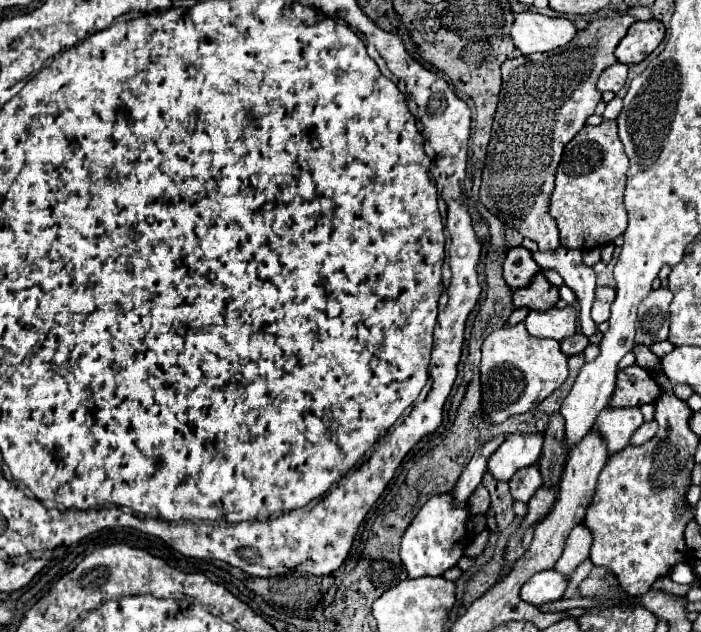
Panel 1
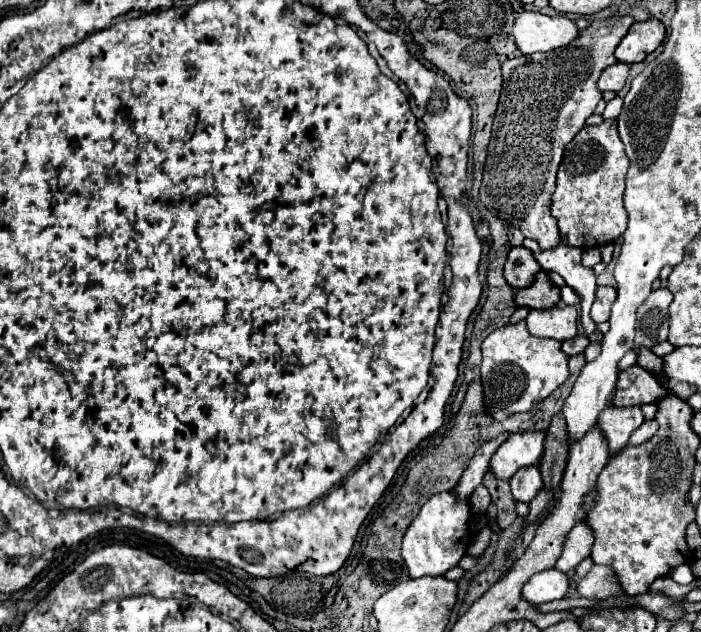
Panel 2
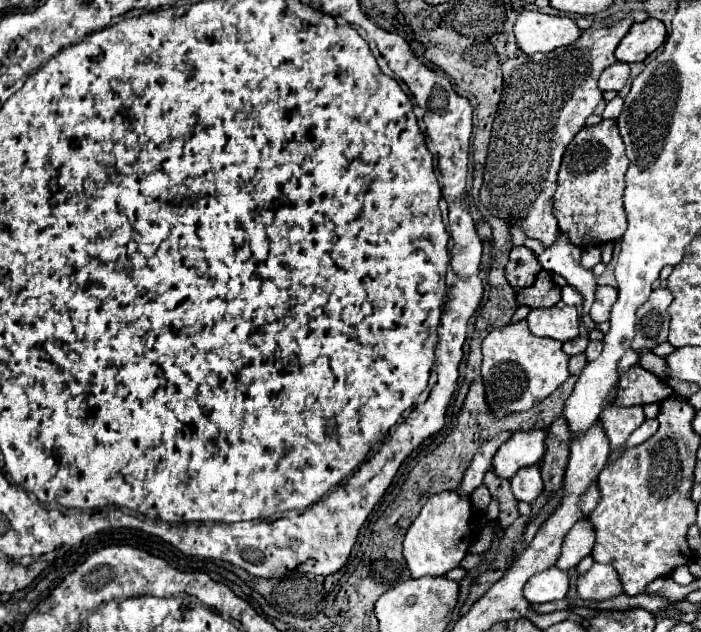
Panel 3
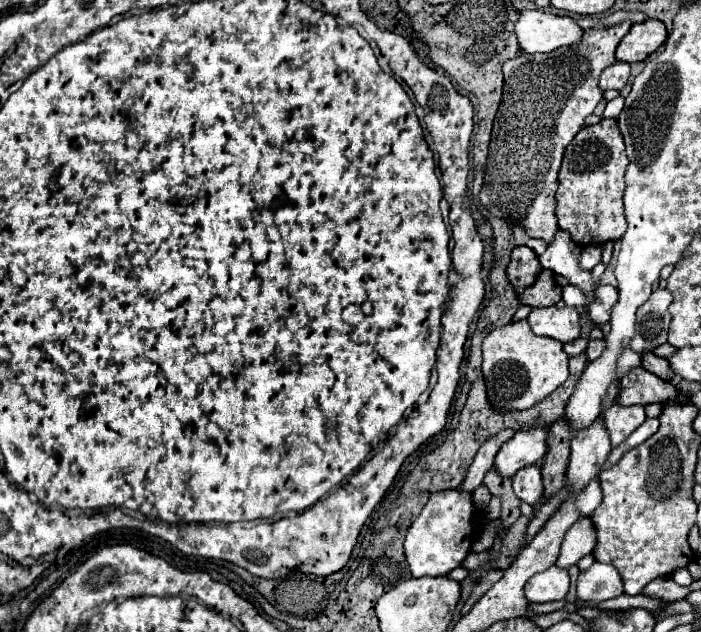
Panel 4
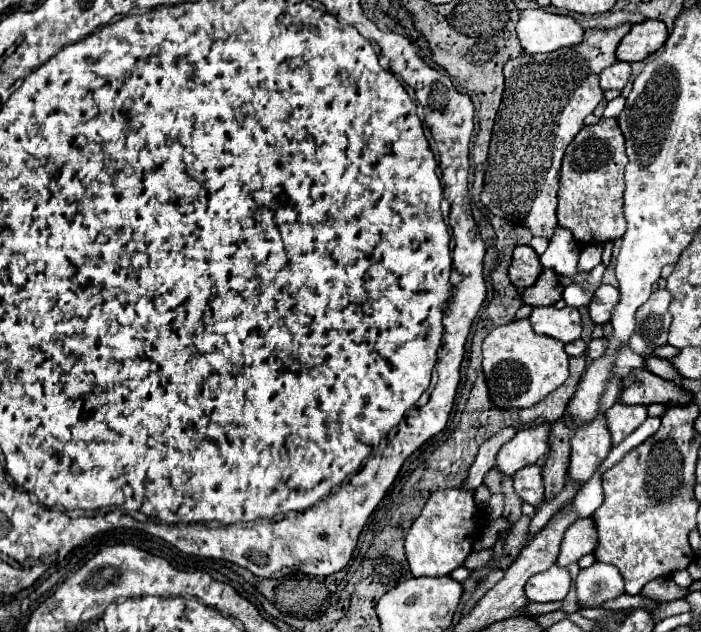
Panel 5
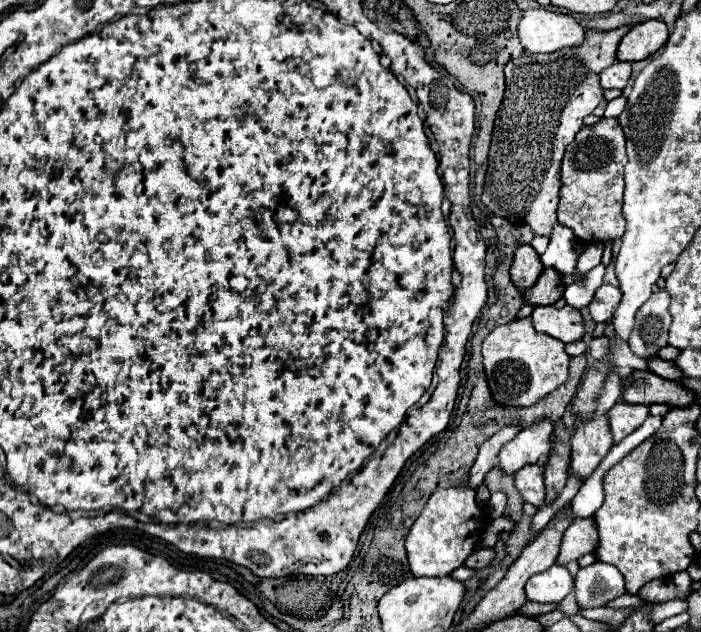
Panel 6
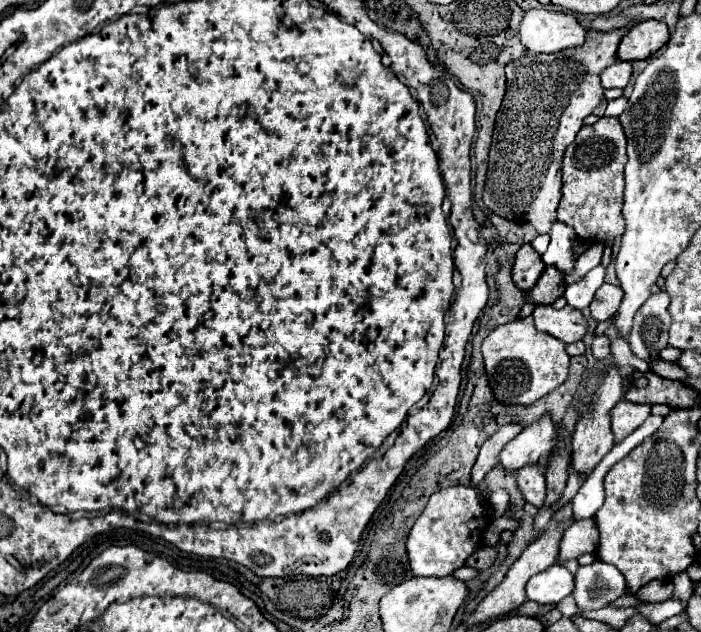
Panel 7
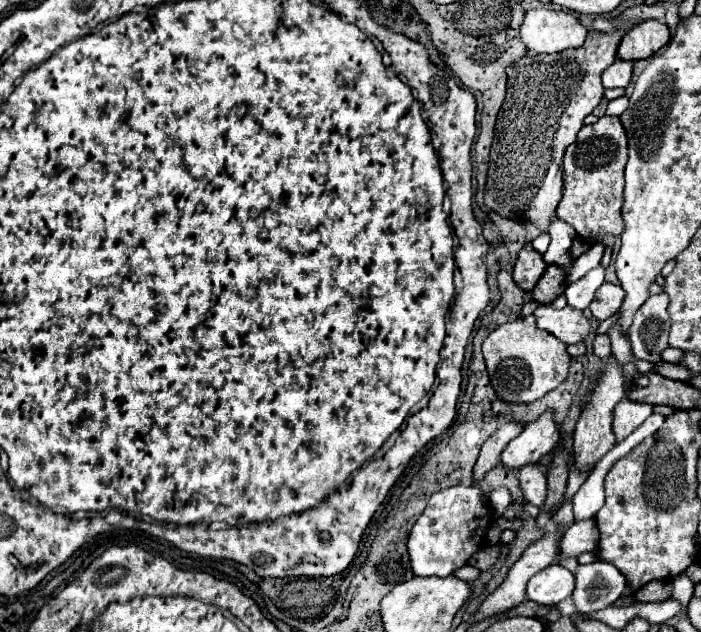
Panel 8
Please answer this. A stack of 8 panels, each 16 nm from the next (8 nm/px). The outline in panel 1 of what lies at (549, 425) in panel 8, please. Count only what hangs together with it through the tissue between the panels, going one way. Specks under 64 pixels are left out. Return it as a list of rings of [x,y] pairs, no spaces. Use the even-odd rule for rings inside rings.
[[[510,434],[490,456],[488,470],[496,480],[510,480],[516,470],[532,466],[542,454],[542,434]]]

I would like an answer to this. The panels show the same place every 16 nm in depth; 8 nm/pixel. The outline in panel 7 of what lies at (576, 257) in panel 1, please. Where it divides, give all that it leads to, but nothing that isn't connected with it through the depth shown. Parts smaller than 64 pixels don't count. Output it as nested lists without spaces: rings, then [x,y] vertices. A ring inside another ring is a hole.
[[[554,220],[552,228],[550,228],[550,238],[552,238],[550,246],[542,254],[542,260],[546,266],[556,266],[568,274],[576,262],[576,256],[572,254],[572,242],[574,242],[576,234],[568,224]]]

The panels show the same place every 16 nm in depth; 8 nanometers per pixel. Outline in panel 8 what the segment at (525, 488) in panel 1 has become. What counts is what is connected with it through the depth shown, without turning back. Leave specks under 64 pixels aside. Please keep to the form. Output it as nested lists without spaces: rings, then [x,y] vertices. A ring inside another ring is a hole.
[[[528,464],[520,470],[520,488],[530,504],[542,506],[546,498],[546,472],[536,464]]]

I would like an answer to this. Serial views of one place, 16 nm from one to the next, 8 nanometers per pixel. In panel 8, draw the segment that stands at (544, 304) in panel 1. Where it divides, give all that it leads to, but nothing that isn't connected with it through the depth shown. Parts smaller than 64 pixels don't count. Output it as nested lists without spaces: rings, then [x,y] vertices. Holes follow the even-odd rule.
[[[550,264],[544,272],[544,276],[538,280],[536,288],[532,290],[532,298],[540,304],[550,304],[558,294],[562,294],[566,288],[566,272],[556,268],[556,264]]]

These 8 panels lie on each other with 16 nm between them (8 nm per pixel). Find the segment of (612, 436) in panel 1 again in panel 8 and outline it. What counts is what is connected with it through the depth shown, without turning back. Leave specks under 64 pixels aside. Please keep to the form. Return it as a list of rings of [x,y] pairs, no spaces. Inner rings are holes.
[[[624,398],[616,408],[614,408],[614,420],[612,420],[612,428],[616,434],[616,440],[624,440],[628,438],[650,414],[652,414],[650,404],[642,404],[642,402],[634,402]]]

